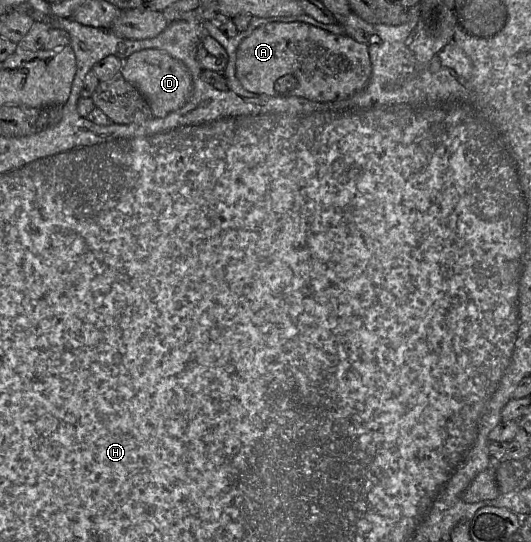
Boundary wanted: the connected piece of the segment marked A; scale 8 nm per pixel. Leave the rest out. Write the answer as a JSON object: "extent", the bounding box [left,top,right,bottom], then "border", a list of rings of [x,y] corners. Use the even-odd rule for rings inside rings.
{"extent":[236,22,371,102],"border":[[[303,22],[264,24],[242,40],[237,49],[236,76],[246,90],[257,94],[332,102],[363,90],[371,74],[367,44]]]}

